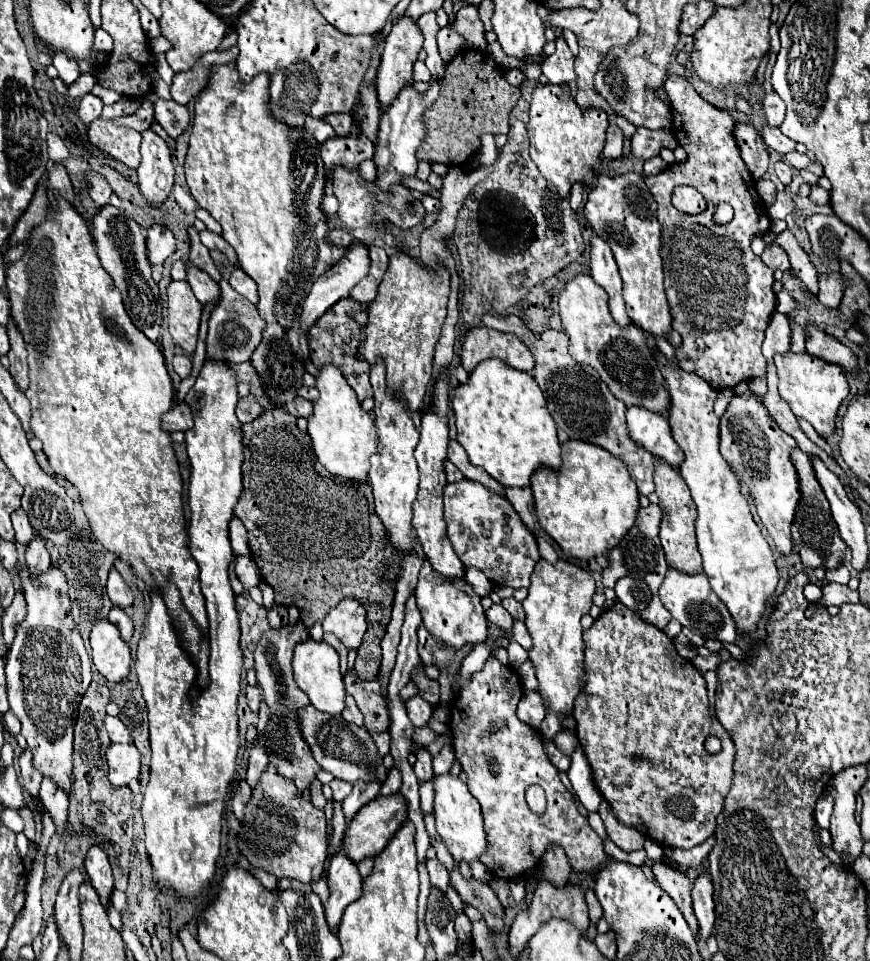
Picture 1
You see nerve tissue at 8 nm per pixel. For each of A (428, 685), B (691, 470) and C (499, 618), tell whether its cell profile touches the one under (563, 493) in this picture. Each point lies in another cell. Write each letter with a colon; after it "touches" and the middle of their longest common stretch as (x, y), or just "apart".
A: apart
B: apart
C: apart

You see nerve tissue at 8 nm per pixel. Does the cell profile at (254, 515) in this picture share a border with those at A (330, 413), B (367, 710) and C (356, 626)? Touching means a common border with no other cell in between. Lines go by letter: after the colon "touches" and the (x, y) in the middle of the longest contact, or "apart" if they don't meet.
A: touches (326, 467)
B: touches (362, 679)
C: touches (365, 615)

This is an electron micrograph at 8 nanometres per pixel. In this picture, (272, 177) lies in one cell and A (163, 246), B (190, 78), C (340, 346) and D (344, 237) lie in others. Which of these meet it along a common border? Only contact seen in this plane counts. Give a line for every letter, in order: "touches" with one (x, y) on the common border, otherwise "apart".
A: apart
B: touches (209, 74)
C: touches (307, 344)
D: touches (332, 243)

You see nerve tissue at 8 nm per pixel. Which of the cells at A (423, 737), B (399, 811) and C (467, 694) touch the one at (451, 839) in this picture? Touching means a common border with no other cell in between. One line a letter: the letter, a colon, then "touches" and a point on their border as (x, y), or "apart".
A: apart
B: apart
C: touches (481, 816)

